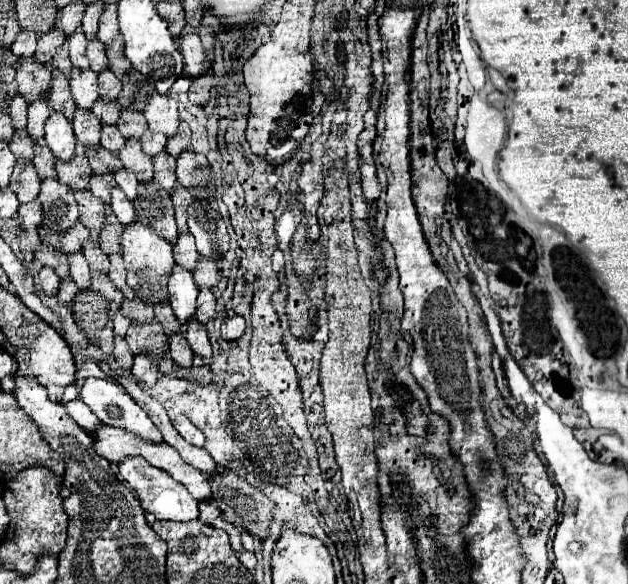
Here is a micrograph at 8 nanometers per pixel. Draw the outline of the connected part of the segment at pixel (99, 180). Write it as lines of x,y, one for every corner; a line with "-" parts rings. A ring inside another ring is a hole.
92,175
90,177
90,191
92,191
92,195
98,195
104,201
106,209
110,207
110,193
114,187
116,187
116,183
114,183
112,175

